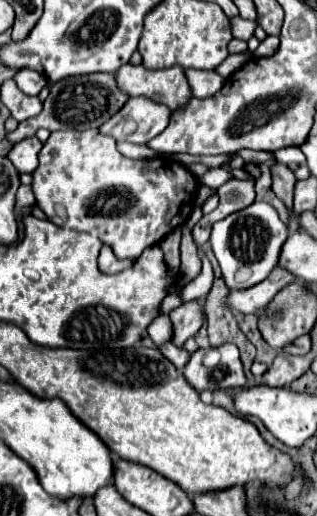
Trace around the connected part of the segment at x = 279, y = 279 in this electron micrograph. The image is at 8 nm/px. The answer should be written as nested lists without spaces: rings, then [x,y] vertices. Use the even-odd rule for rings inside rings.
[[[275,267],[271,275],[257,283],[255,287],[247,287],[243,291],[229,291],[225,297],[225,303],[231,311],[239,313],[255,313],[271,303],[271,299],[293,281],[293,275],[289,271],[283,271],[281,267]]]

